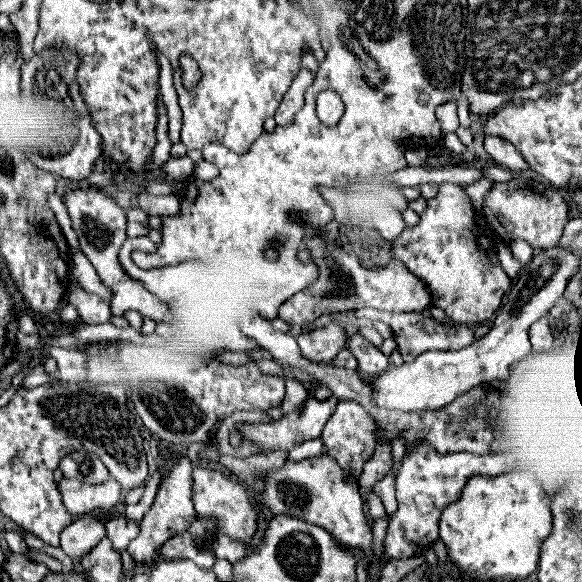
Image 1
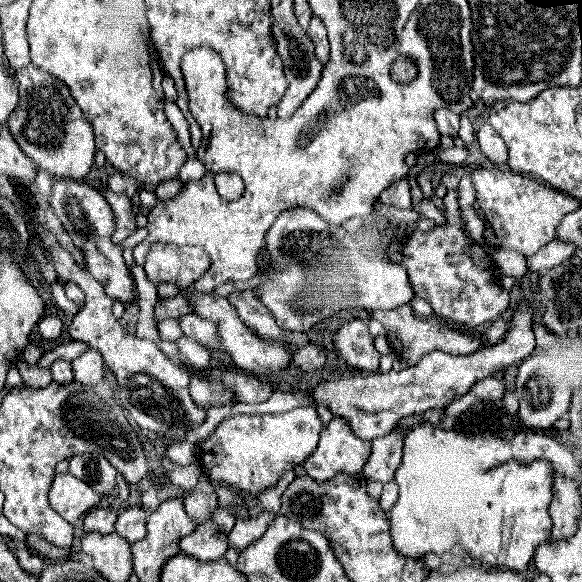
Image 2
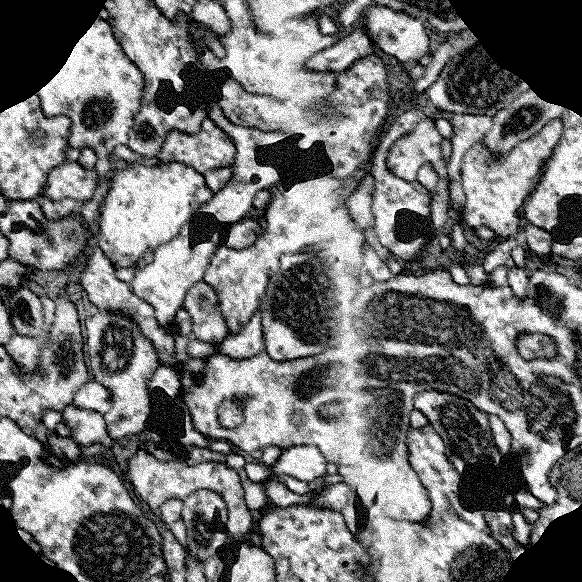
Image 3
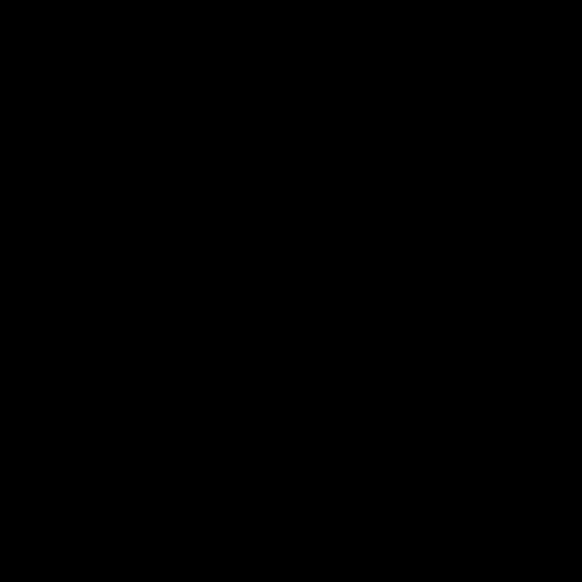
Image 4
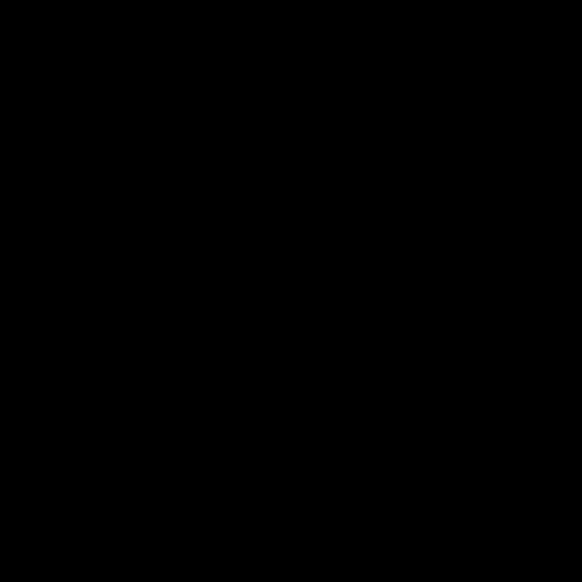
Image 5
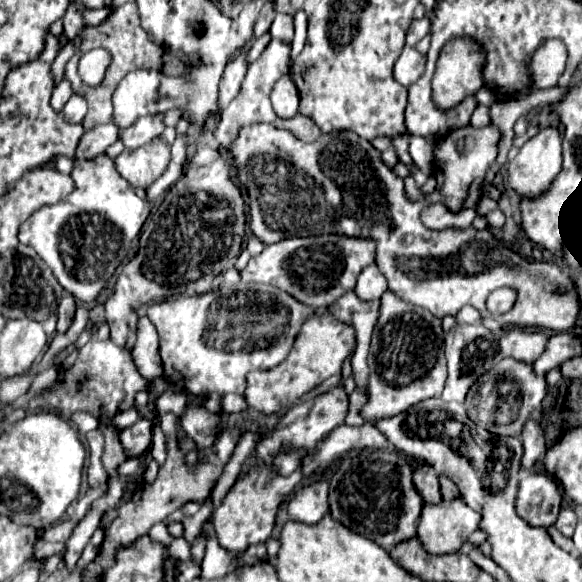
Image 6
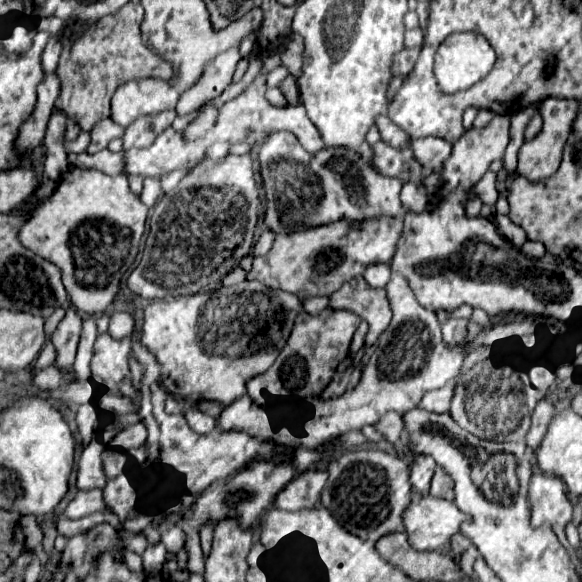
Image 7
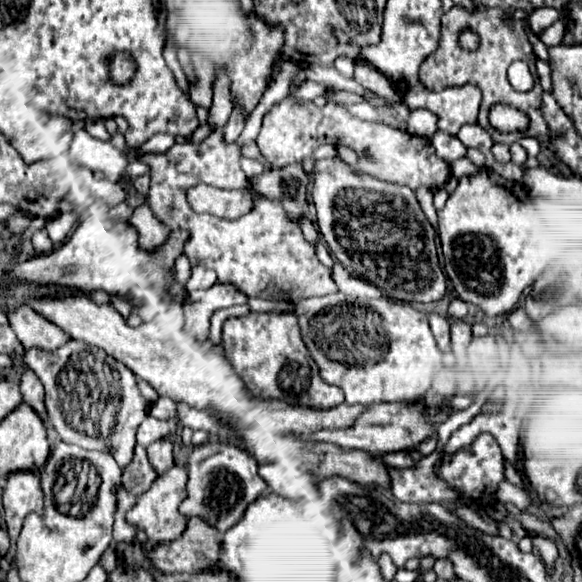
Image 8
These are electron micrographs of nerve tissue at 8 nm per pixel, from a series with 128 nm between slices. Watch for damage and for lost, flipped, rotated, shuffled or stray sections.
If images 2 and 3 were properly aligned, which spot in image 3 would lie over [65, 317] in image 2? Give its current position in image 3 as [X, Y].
[120, 446]

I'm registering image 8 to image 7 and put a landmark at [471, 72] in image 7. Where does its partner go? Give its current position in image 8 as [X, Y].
[114, 78]

